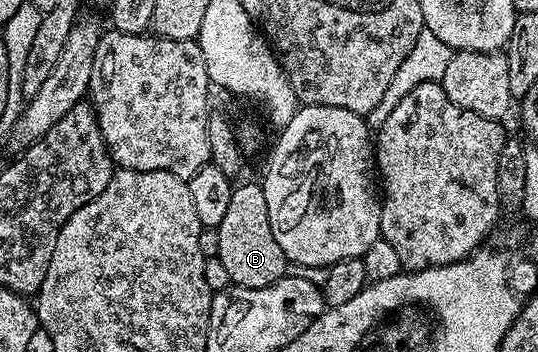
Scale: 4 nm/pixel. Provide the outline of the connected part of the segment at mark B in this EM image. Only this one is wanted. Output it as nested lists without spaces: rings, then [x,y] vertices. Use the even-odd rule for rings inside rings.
[[[257,180],[244,182],[234,185],[227,216],[223,216],[215,228],[219,236],[219,252],[216,257],[223,260],[223,268],[227,268],[227,276],[232,285],[263,288],[286,277],[287,259],[271,230],[262,183]]]

